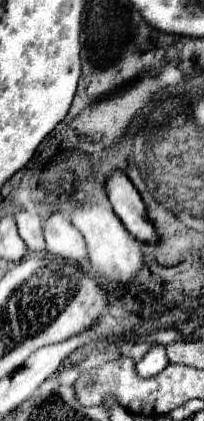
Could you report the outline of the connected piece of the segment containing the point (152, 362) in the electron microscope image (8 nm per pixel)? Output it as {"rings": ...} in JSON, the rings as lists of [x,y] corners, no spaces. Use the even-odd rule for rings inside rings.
{"rings":[[[154,346],[138,364],[136,364],[136,370],[140,376],[154,376],[158,374],[160,370],[164,370],[168,364],[168,358],[166,358],[166,352],[164,352],[164,346]]]}

